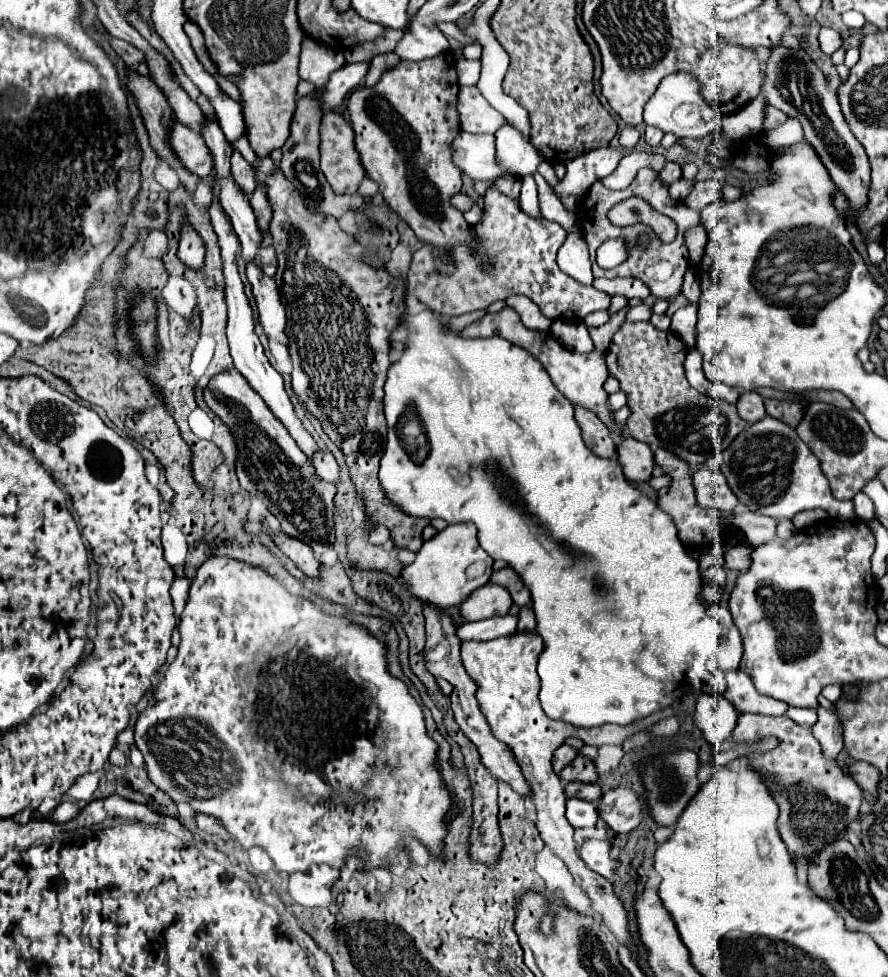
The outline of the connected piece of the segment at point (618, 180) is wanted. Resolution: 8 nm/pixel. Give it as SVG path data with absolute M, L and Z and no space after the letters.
M637 150L627 152L621 158L615 172L609 174L607 178L603 178L603 184L607 184L613 190L623 190L623 188L627 188L631 184L631 180L635 178L635 172L639 168L651 166L651 168L655 168L655 172L661 172L665 162L667 162L665 156L659 154L659 152L637 152Z

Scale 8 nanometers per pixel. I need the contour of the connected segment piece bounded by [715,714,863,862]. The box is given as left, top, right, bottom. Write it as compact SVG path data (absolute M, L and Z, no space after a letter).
M739 714L737 726L727 742L715 746L715 752L727 752L741 742L751 744L765 736L775 736L779 740L777 748L769 752L747 752L745 758L749 766L761 774L767 788L773 794L773 800L779 806L777 830L795 862L811 860L819 850L833 844L839 836L847 832L847 824L859 820L859 806L863 802L861 786L843 772L837 760L827 758L821 750L821 744L813 738L811 728L799 726L787 716L757 716L757 714Z

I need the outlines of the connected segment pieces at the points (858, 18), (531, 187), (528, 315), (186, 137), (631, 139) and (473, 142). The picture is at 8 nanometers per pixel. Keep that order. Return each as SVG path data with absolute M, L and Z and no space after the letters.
M850 10L842 14L842 19L849 28L860 29L864 26L865 18L859 12Z
M525 174L521 178L523 188L521 188L521 210L529 216L529 218L543 218L541 210L539 210L539 198L537 198L537 184L533 180L531 174Z
M525 296L507 298L505 304L519 314L521 322L523 322L527 328L539 330L539 332L547 332L547 330L549 330L551 320L547 320L547 318L539 312L539 308L535 308L535 304L531 304L531 300L527 300Z
M175 120L171 124L167 142L169 142L173 154L191 174L201 176L201 178L211 174L211 154L199 132L193 132L191 128L187 128Z
M625 128L619 137L620 146L625 149L634 147L640 138L640 133L634 128Z
M459 132L451 142L453 164L471 180L495 180L507 170L495 164L495 136Z

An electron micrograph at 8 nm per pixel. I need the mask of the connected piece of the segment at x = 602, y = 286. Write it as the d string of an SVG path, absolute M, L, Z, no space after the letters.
M619 278L619 280L595 280L593 282L593 286L597 286L599 290L607 290L607 294L623 294L623 296L627 296L627 298L633 298L633 296L637 296L637 298L647 298L651 292L649 292L649 288L641 282L641 280L635 280L635 278Z

